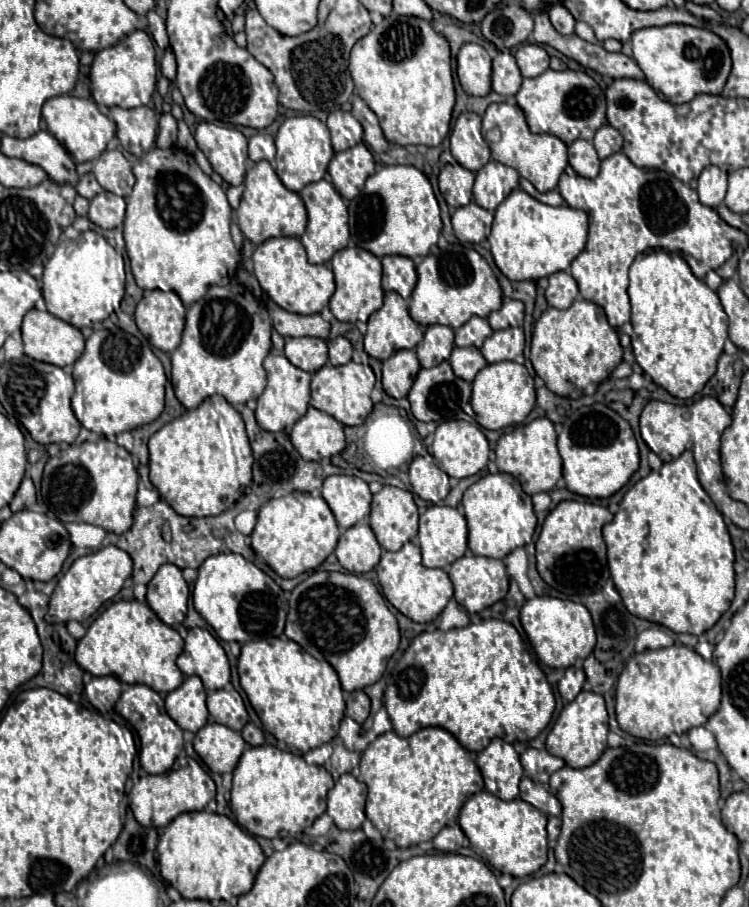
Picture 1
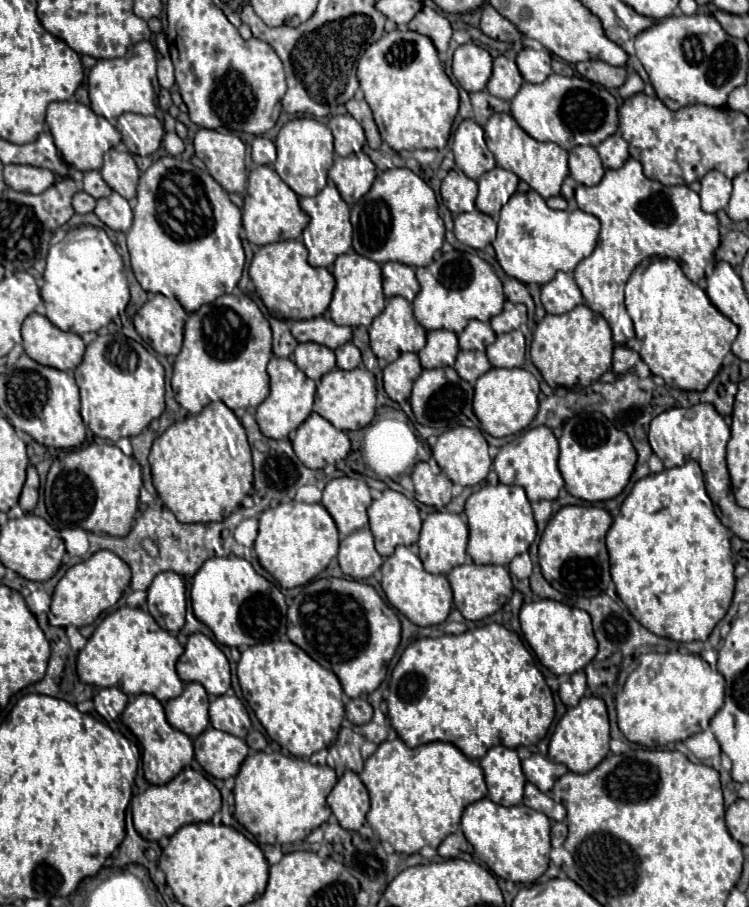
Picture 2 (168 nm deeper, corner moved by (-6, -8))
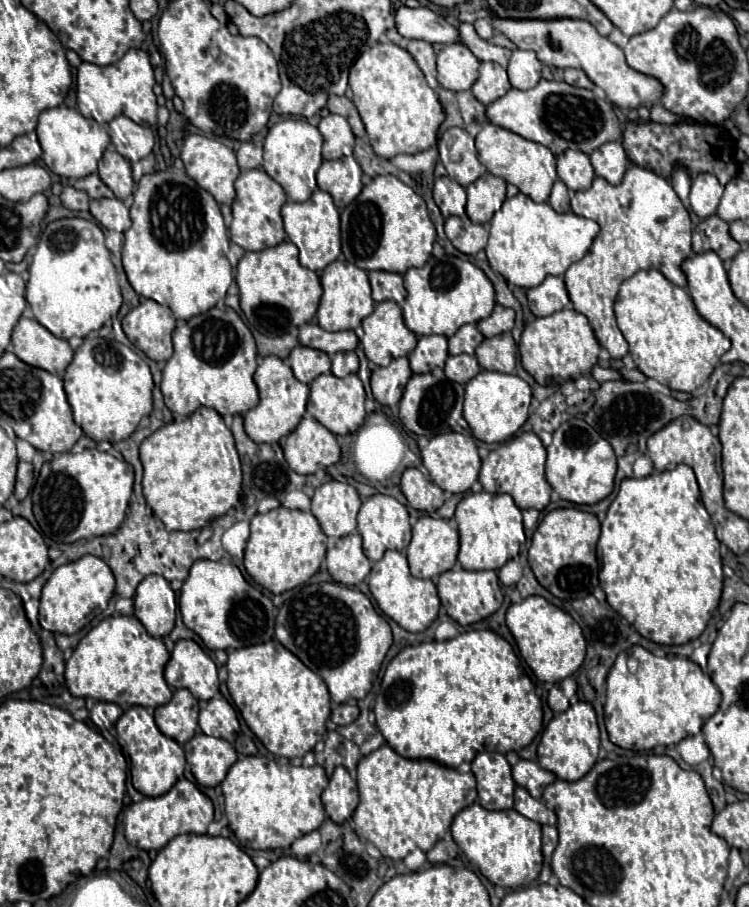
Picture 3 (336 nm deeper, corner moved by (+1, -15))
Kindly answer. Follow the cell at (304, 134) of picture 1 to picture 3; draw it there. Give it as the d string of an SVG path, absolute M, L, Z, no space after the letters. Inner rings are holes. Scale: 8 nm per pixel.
M283 119L269 129L265 137L263 169L273 181L277 181L285 189L289 201L305 201L317 189L315 175L323 163L321 145L321 133L305 119Z

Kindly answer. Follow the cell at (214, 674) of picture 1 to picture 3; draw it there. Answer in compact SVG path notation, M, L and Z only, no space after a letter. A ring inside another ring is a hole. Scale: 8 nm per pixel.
M191 639L175 643L171 659L165 665L165 681L175 689L189 689L201 701L213 699L219 691L215 661Z

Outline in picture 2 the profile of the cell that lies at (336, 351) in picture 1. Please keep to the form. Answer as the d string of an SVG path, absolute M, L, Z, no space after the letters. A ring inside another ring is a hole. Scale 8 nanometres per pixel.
M352 342L336 348L334 352L336 352L336 358L338 358L338 368L342 368L342 370L354 370L362 362L360 350Z

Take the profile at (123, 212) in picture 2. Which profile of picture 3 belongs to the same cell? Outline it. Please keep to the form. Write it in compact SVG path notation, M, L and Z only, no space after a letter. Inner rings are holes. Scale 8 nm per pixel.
M97 199L91 201L91 215L95 217L95 221L99 225L103 225L109 231L127 231L131 227L131 217L129 217L129 209L123 205L123 201L119 199Z

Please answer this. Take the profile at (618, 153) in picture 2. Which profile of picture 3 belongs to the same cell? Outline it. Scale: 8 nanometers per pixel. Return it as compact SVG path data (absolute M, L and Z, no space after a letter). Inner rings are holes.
M619 141L601 145L597 151L591 153L591 165L599 177L617 185L627 169L627 157L623 145Z

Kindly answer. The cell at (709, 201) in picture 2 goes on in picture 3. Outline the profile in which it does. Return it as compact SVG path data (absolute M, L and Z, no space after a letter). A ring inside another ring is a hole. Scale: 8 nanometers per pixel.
M701 173L691 183L691 193L689 193L691 209L703 219L711 217L717 211L721 195L723 195L723 185L717 181L717 177L711 173Z

